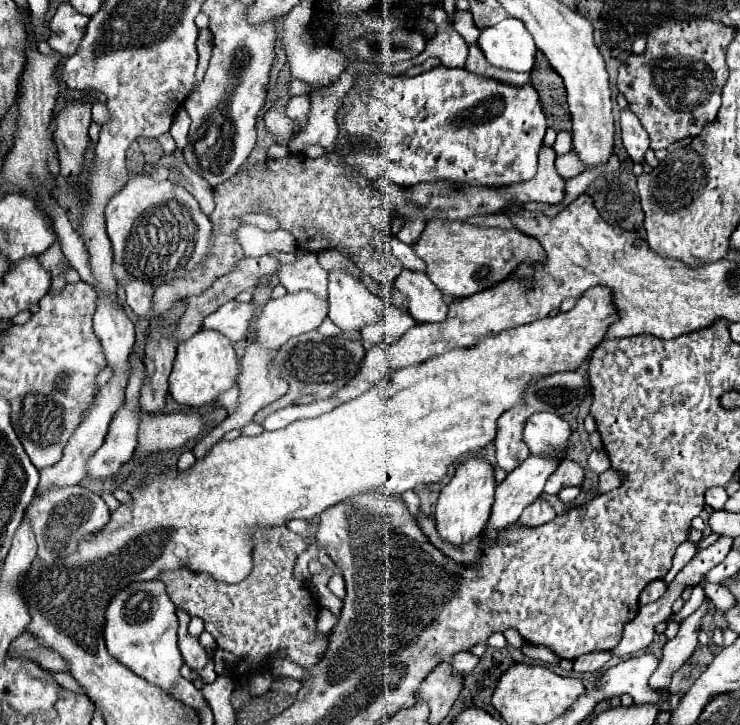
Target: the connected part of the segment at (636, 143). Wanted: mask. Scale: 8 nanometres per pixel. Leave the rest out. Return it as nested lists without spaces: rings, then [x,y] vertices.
[[[621,111],[621,139],[627,155],[633,159],[633,163],[645,163],[645,151],[649,149],[649,137],[645,129],[641,127],[639,119],[629,111]]]

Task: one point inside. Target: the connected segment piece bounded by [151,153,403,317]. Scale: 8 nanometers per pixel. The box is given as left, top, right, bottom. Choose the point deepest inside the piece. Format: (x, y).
(324, 205)

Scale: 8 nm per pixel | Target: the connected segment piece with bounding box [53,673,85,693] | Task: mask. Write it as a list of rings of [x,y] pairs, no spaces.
[[[53,673],[53,677],[59,681],[59,685],[63,687],[63,689],[67,689],[67,691],[73,691],[73,693],[85,693],[85,689],[81,689],[79,685],[77,685],[77,681],[69,675],[69,673]]]

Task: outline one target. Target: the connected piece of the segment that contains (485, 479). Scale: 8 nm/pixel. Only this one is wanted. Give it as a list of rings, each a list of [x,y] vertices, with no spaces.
[[[471,457],[465,463],[457,465],[453,479],[441,489],[435,505],[435,527],[439,537],[453,547],[461,547],[479,537],[489,519],[489,509],[493,507],[495,487],[497,481],[493,479],[493,467],[483,459]]]

